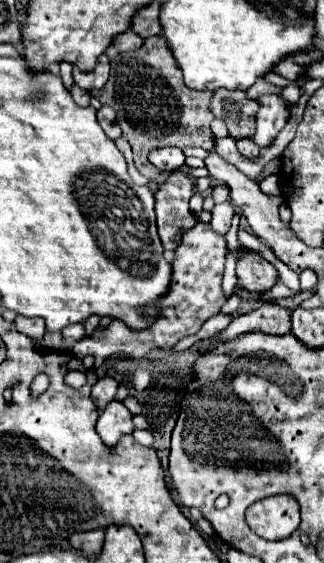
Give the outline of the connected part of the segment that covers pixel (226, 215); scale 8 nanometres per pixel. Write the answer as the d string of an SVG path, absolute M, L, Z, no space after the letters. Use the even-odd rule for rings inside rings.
M229 201L225 203L219 203L213 207L213 219L211 219L211 227L215 233L219 235L227 235L229 227L231 227L231 221L233 221L233 215L235 215L235 209Z

